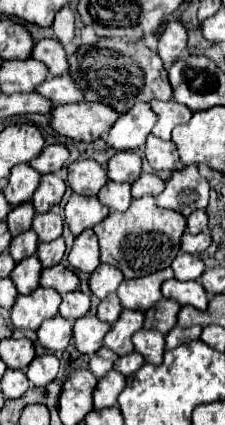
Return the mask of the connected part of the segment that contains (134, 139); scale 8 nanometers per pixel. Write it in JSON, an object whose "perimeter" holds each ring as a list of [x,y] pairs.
{"perimeter":[[[135,104],[131,110],[121,114],[117,122],[107,132],[107,146],[115,150],[139,150],[145,146],[147,136],[151,134],[153,124],[157,122],[157,114],[149,108],[149,104]]]}

